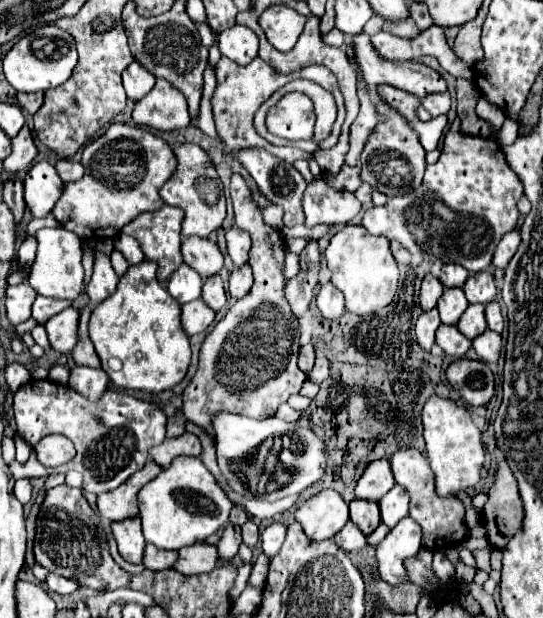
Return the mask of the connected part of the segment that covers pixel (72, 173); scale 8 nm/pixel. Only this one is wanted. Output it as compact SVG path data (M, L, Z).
M58 160L56 170L58 170L58 176L62 178L62 182L74 182L74 180L82 178L82 164L76 160Z

